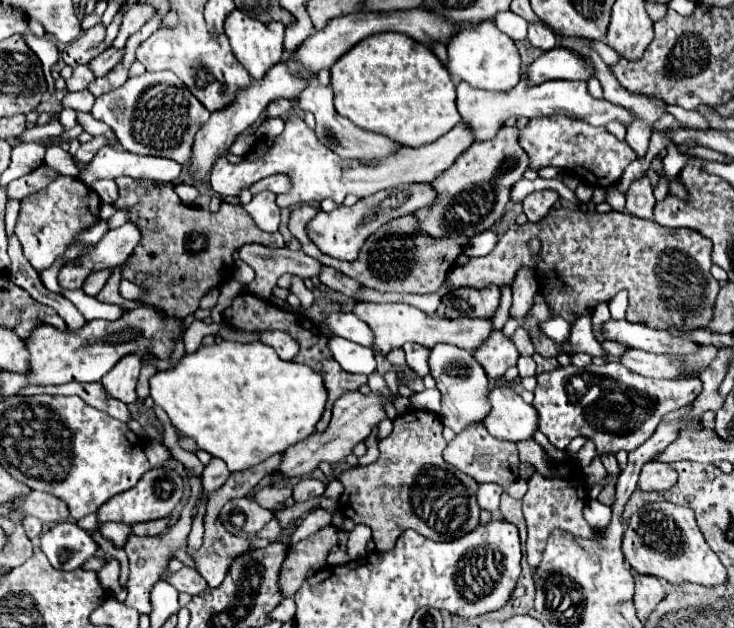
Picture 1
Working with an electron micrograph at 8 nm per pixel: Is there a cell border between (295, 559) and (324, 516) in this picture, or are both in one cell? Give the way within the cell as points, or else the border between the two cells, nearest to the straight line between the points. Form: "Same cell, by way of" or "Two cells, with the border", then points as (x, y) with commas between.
Two cells, with the border (290, 545), (297, 545), (302, 539), (307, 539), (310, 535), (332, 524)

